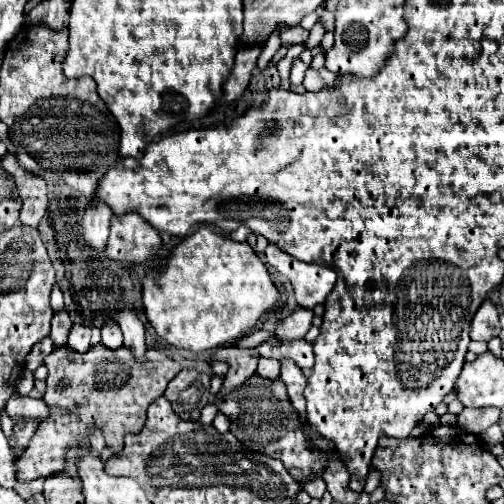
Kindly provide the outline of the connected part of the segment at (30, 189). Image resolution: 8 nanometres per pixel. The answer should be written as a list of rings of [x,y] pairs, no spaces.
[[[27,172],[25,178],[21,180],[15,178],[15,184],[19,188],[19,196],[23,198],[23,208],[21,208],[21,218],[19,218],[21,224],[37,226],[45,214],[45,208],[49,206],[45,180]]]

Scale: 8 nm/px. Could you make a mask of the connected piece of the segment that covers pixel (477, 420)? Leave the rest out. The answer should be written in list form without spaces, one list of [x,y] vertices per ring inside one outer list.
[[[496,407],[464,408],[458,414],[458,426],[474,434],[480,434],[499,422],[501,409]]]

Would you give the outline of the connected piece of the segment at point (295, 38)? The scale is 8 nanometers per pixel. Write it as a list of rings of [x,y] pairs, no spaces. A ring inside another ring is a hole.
[[[295,26],[295,28],[283,28],[281,30],[281,40],[285,44],[303,44],[305,40],[309,38],[309,32],[301,26]]]

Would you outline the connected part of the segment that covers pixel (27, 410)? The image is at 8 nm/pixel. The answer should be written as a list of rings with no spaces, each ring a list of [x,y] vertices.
[[[13,394],[5,406],[11,420],[47,420],[47,404],[37,398]]]

